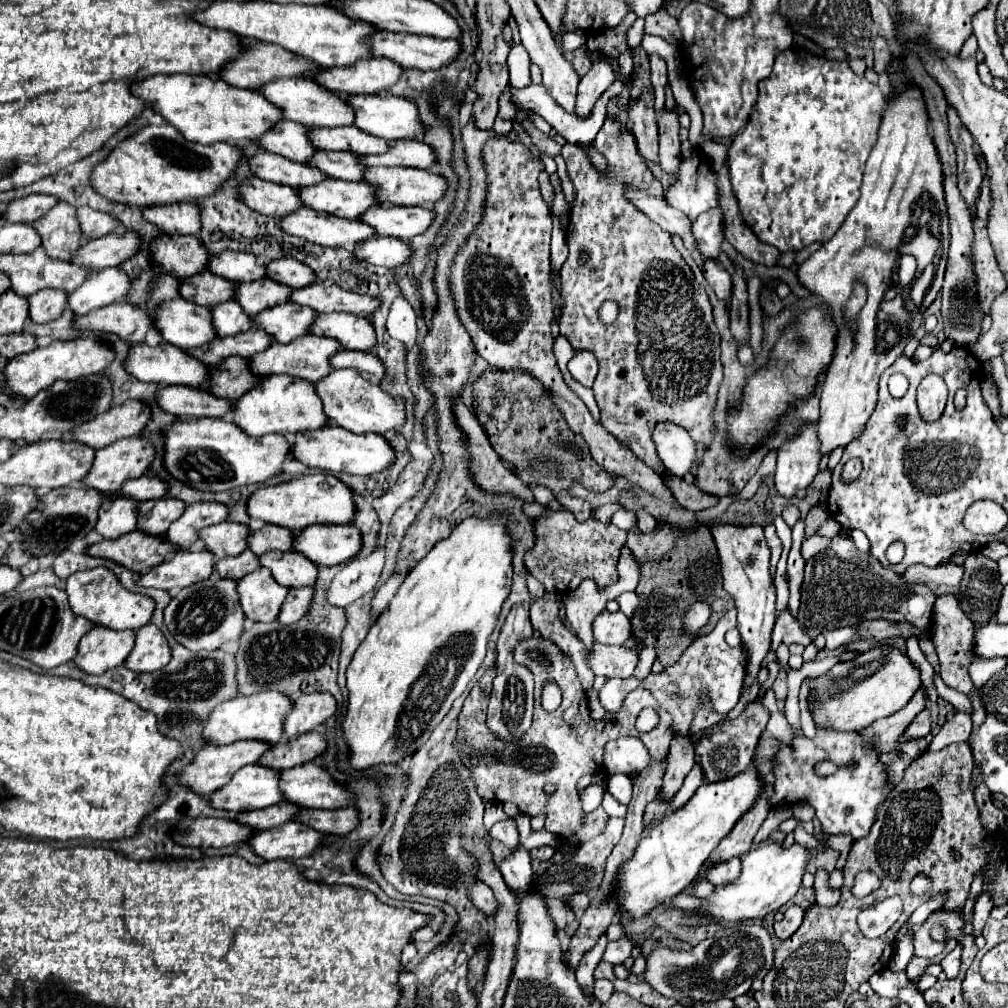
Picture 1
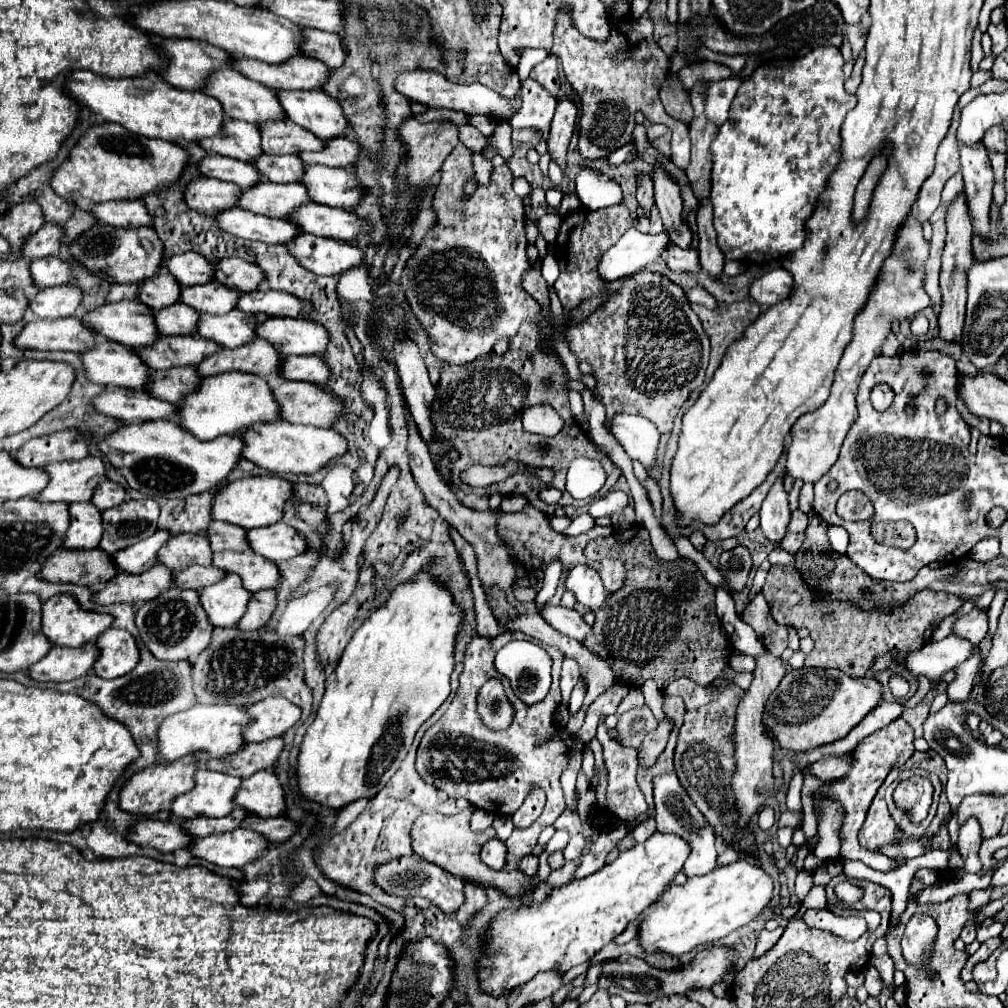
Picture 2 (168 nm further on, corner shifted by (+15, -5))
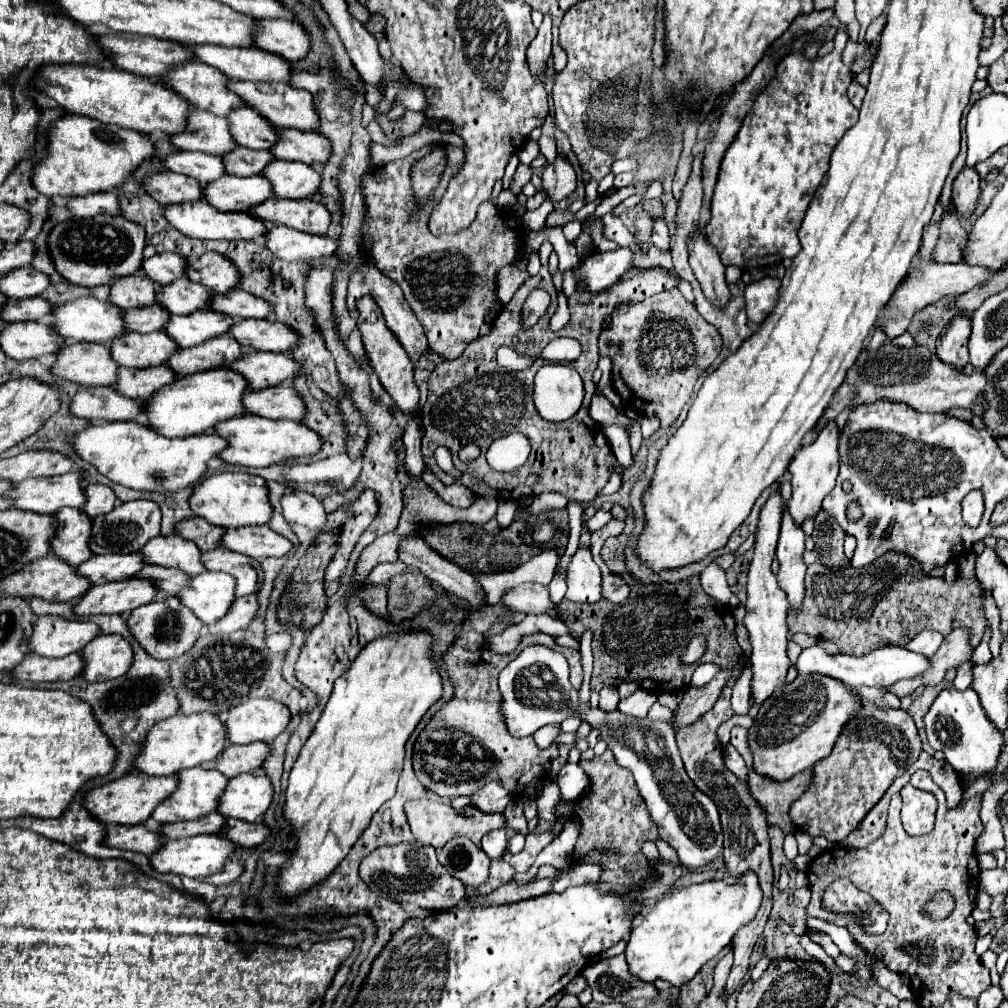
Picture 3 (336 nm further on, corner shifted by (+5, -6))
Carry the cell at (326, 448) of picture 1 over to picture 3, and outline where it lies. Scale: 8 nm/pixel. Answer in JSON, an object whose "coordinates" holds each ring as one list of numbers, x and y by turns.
{"coordinates":[[247,414,235,420,227,420,227,424,219,424,215,432,231,444,231,448,223,450,219,458,225,460,227,464,239,464,251,468,265,468,279,462,297,460,303,456,315,456,323,448,323,438,305,424,291,420,271,420,257,414]]}

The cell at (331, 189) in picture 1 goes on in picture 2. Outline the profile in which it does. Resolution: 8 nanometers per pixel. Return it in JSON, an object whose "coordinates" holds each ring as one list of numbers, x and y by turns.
{"coordinates":[[261,181,257,187,241,189,235,207,257,215,285,219,299,205,309,203,307,189,301,183,271,183]]}

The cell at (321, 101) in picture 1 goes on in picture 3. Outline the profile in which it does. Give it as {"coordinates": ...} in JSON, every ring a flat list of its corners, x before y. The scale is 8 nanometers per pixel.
{"coordinates":[[199,60,187,62,169,72,167,80,169,86,175,88,175,92,179,92,185,100,191,100,195,108,209,110,217,116,229,116,237,108,249,106,243,98,229,90,229,78,223,72]]}

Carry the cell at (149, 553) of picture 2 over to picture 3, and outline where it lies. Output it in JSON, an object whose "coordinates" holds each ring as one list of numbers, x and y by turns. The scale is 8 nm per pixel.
{"coordinates":[[141,552,133,554,95,554,91,560,77,566,81,576,87,576,93,584,105,584,113,580,127,580,139,574,147,566,145,556]]}

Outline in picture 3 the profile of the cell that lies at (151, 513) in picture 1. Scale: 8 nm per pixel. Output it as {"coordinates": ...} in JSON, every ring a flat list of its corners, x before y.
{"coordinates":[[133,500,115,506,109,514,93,520,91,550,95,554,107,552,139,552,151,538,161,534,161,508,153,500]]}

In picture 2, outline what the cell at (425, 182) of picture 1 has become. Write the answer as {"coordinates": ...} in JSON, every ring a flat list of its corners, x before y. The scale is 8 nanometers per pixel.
{"coordinates":[[305,165,305,175,299,179,301,185,309,191,309,199,319,205,353,209,359,203,359,189,355,175,347,169]]}

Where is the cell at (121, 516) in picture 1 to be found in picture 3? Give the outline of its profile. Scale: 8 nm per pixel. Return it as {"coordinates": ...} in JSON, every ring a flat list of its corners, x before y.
{"coordinates":[[63,508,57,512,59,532,53,540,53,554,61,556,67,564,83,564,93,552,89,548,91,540,91,518,79,508]]}

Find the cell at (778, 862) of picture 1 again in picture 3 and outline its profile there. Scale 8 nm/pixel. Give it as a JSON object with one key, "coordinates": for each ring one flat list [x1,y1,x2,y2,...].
{"coordinates":[[751,870,741,876,723,876,671,892,655,906,653,912,633,924,633,932,625,948,631,974,643,982,655,982,661,978,673,986,687,984,705,962,731,944,731,938,739,928,755,920,761,902,763,892,759,878]]}

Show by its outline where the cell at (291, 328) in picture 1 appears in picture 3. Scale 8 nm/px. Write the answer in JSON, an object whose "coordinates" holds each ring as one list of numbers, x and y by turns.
{"coordinates":[[195,312,191,316,173,316,171,324,167,324,165,332,179,340,183,348,203,344,211,338,229,334,233,328,233,318,221,312]]}

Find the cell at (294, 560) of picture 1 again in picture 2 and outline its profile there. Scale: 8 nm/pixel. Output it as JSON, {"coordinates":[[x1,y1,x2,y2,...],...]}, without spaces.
{"coordinates":[[215,551,211,565,229,573,237,573,241,577,243,587,251,593,261,589,271,589,281,581,277,565,253,551,247,553]]}

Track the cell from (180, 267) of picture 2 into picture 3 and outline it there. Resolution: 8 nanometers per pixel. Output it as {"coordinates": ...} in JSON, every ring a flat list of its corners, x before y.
{"coordinates":[[161,252,143,260,143,272,157,284,171,284,187,274,189,260,177,252]]}

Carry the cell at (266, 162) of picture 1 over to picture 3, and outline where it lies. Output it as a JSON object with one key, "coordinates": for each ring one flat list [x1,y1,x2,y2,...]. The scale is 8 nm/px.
{"coordinates":[[177,152,165,160,165,166,171,172,181,172,185,176,193,176,199,182,215,182,225,176,223,156,211,156,203,152]]}

